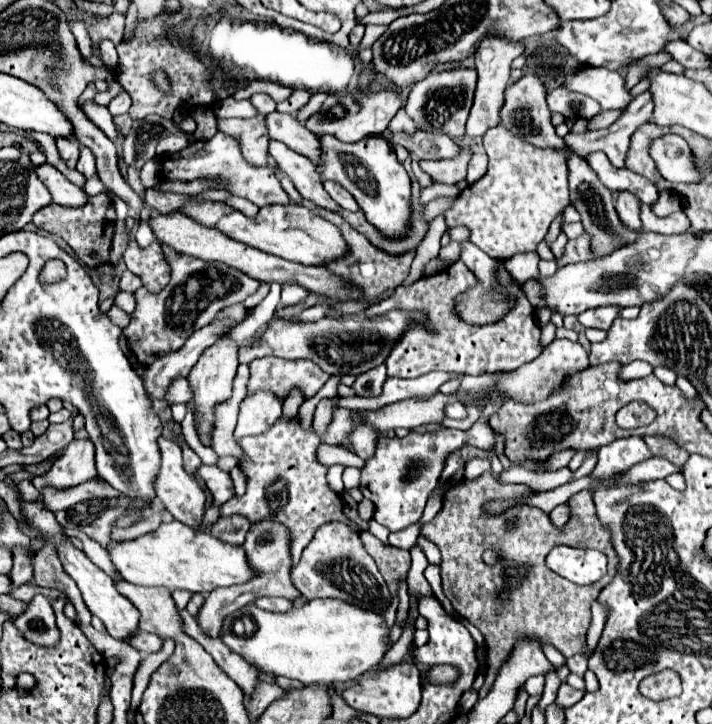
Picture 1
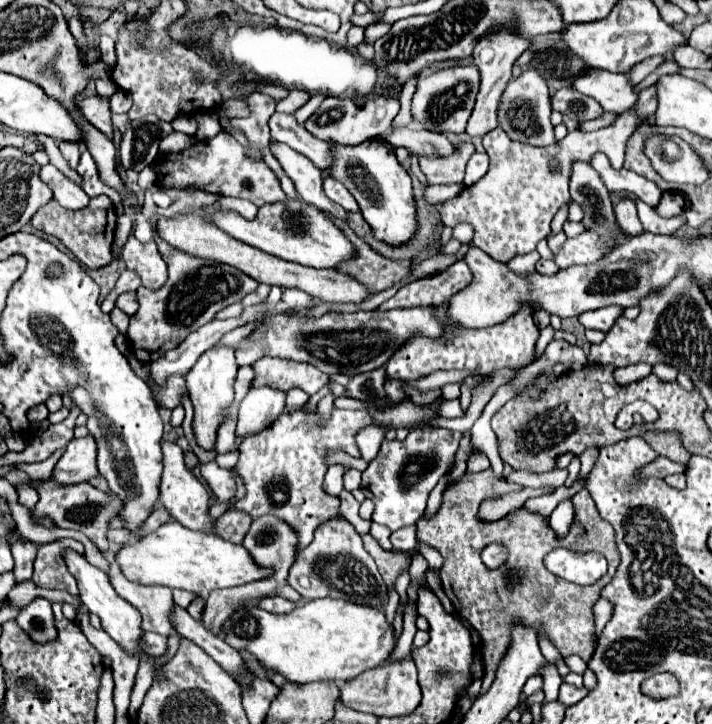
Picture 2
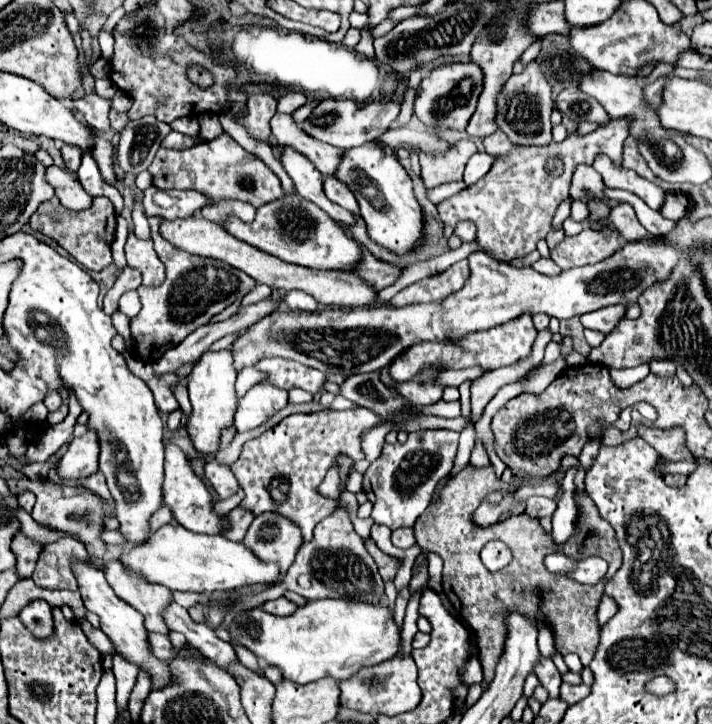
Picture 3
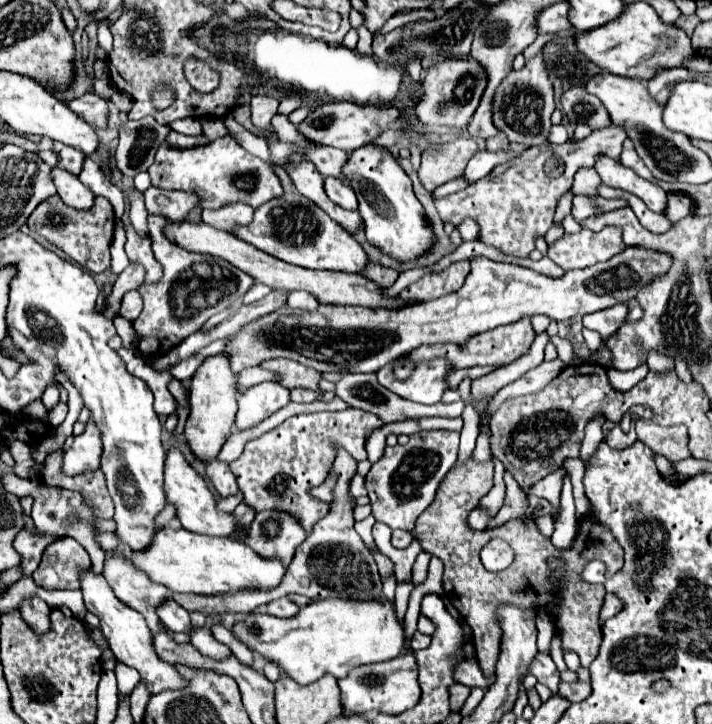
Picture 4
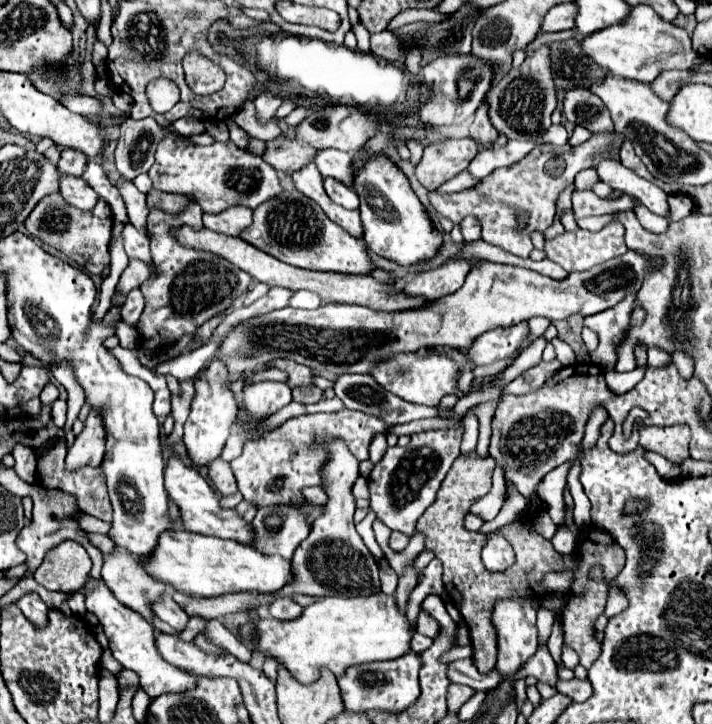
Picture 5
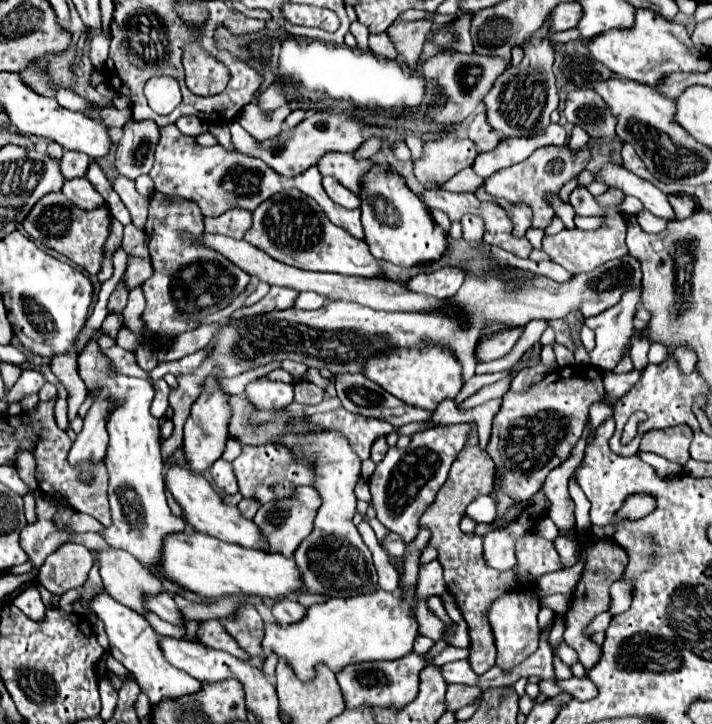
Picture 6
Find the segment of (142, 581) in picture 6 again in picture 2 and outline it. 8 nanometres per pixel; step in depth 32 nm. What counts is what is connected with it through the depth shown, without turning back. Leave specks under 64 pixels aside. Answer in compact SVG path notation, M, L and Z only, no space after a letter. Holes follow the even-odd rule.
M116 562L110 564L108 578L110 578L110 584L114 586L114 590L118 592L118 596L122 596L126 602L130 602L142 614L144 630L152 630L162 636L170 636L174 632L174 628L168 620L170 608L174 606L170 588L132 582L122 574L122 570Z

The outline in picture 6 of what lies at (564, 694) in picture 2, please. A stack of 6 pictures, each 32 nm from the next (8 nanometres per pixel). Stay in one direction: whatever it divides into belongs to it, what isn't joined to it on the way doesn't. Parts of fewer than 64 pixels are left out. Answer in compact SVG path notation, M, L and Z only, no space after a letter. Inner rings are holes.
M584 676L584 678L568 678L568 680L560 680L558 682L570 696L574 696L574 698L578 698L578 700L590 700L590 698L594 698L594 696L598 696L598 688L596 688L596 684L588 678L588 676Z

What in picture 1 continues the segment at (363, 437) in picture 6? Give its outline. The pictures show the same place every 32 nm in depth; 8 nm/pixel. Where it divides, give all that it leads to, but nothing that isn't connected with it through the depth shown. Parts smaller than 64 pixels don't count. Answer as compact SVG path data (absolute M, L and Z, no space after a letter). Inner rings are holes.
M336 410L332 416L332 422L328 424L328 430L324 436L318 436L314 428L304 430L300 426L300 416L296 414L294 418L278 418L274 428L266 430L260 436L246 436L240 440L242 448L242 460L238 468L242 474L248 478L246 480L246 494L244 496L234 496L226 504L222 504L222 516L224 514L244 514L252 522L258 522L262 518L274 518L282 524L292 534L292 562L296 564L302 550L310 544L314 532L334 520L342 520L350 524L354 530L356 526L344 516L342 512L342 498L326 486L326 466L318 462L318 446L320 444L330 444L330 446L344 446L347 450L354 452L351 447L350 432L360 426L360 418L354 416L350 410Z

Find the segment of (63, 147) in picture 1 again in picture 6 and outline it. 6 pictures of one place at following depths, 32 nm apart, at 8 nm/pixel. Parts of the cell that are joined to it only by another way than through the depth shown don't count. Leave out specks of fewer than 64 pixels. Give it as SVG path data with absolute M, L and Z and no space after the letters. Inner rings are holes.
M64 152L62 160L60 160L60 166L62 166L62 174L66 180L72 180L72 178L82 178L90 166L90 158L82 152Z

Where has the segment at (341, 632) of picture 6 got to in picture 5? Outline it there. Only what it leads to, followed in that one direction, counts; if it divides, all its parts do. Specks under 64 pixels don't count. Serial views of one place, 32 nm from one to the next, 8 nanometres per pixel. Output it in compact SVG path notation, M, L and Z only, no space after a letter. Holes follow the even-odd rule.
M378 592L374 596L358 596L358 598L320 598L316 604L304 608L298 620L290 620L290 622L260 620L256 628L260 630L258 650L266 656L274 656L302 684L314 682L318 678L320 668L330 668L336 676L340 676L348 666L354 664L400 658L406 652L410 652L410 642L416 632L410 620L406 618L406 614L398 610L396 596L386 596L384 592Z

